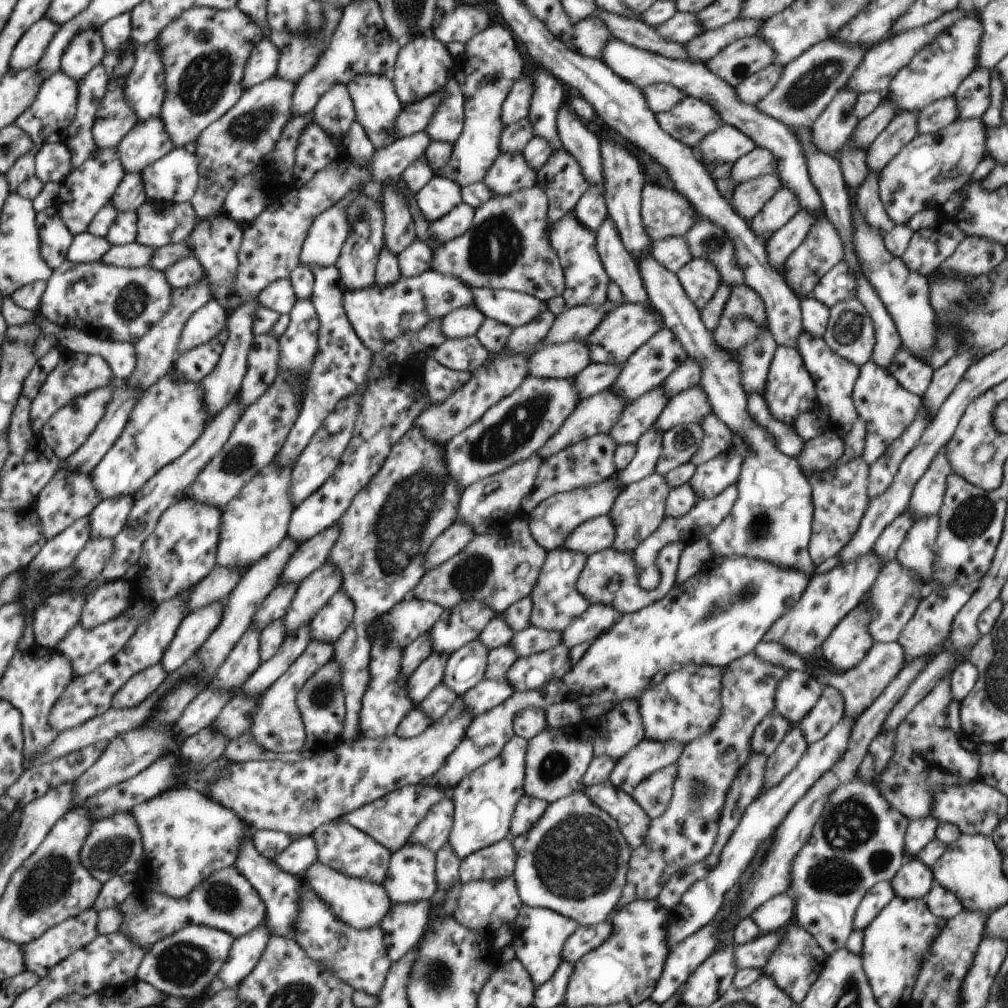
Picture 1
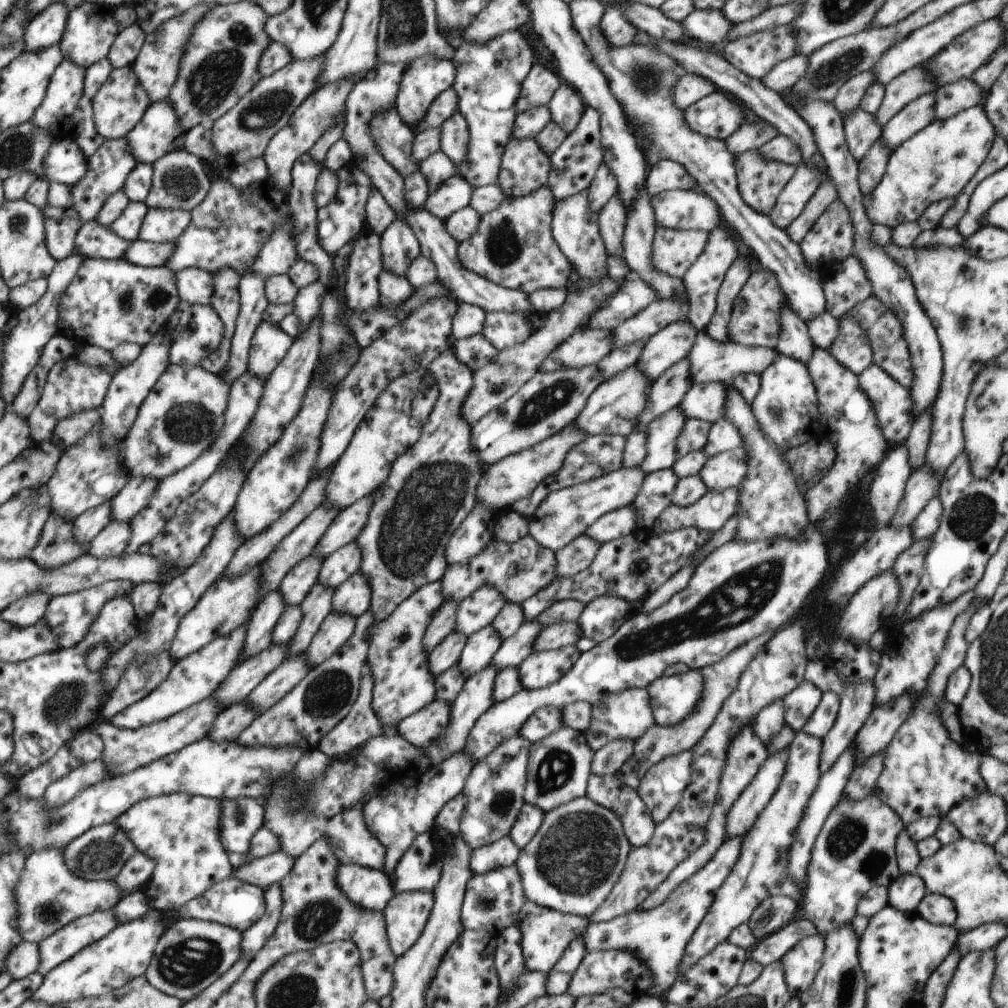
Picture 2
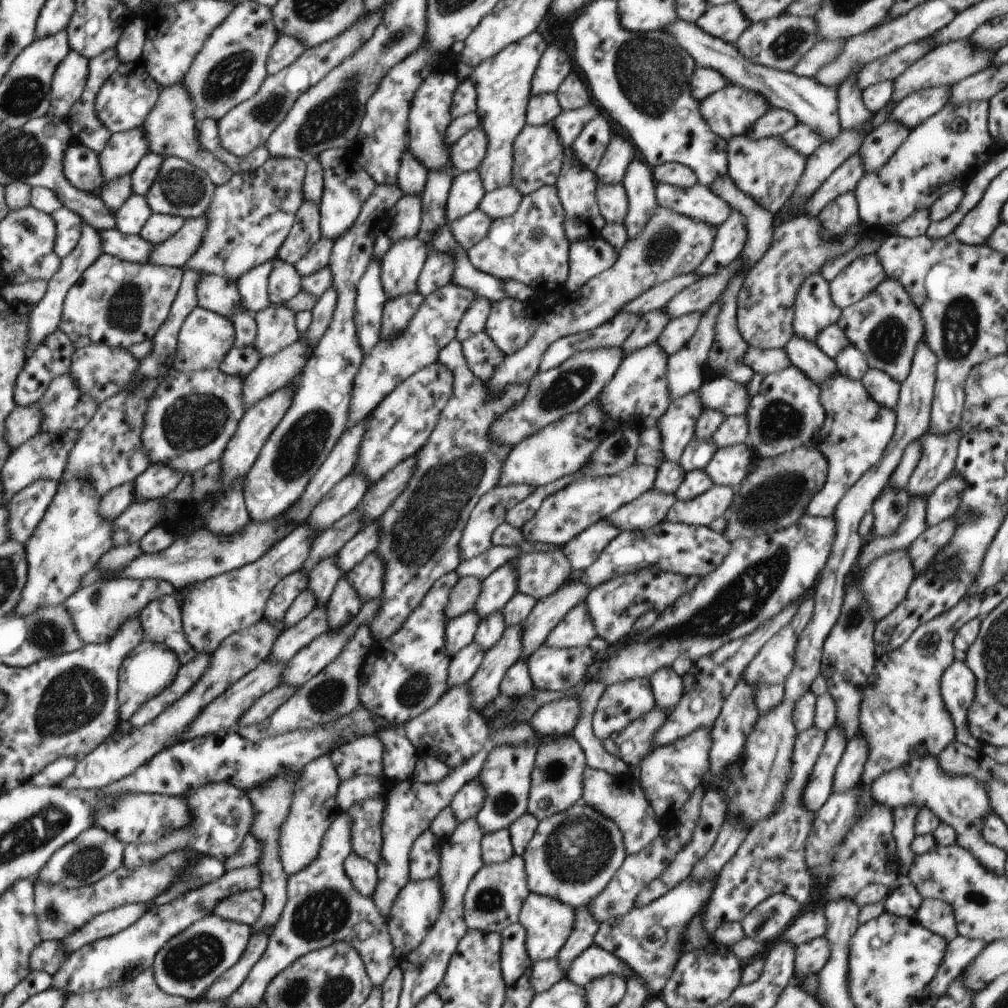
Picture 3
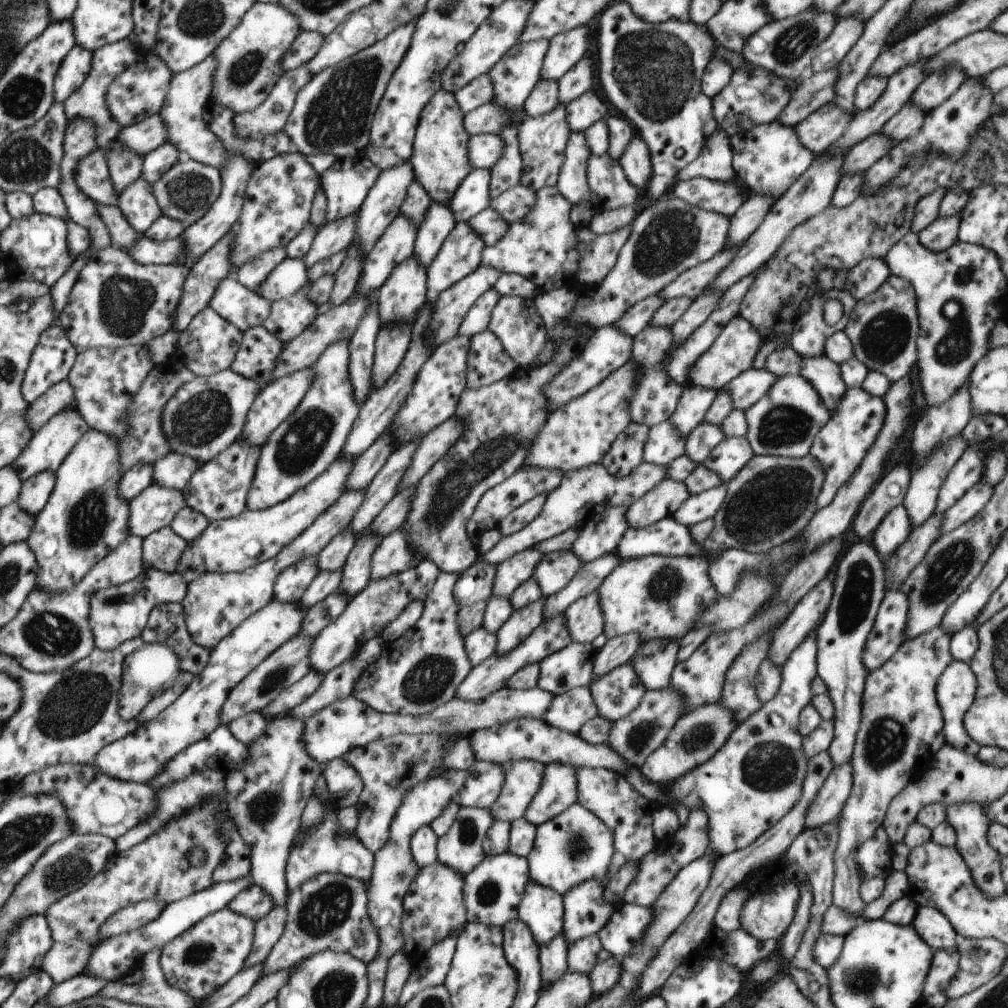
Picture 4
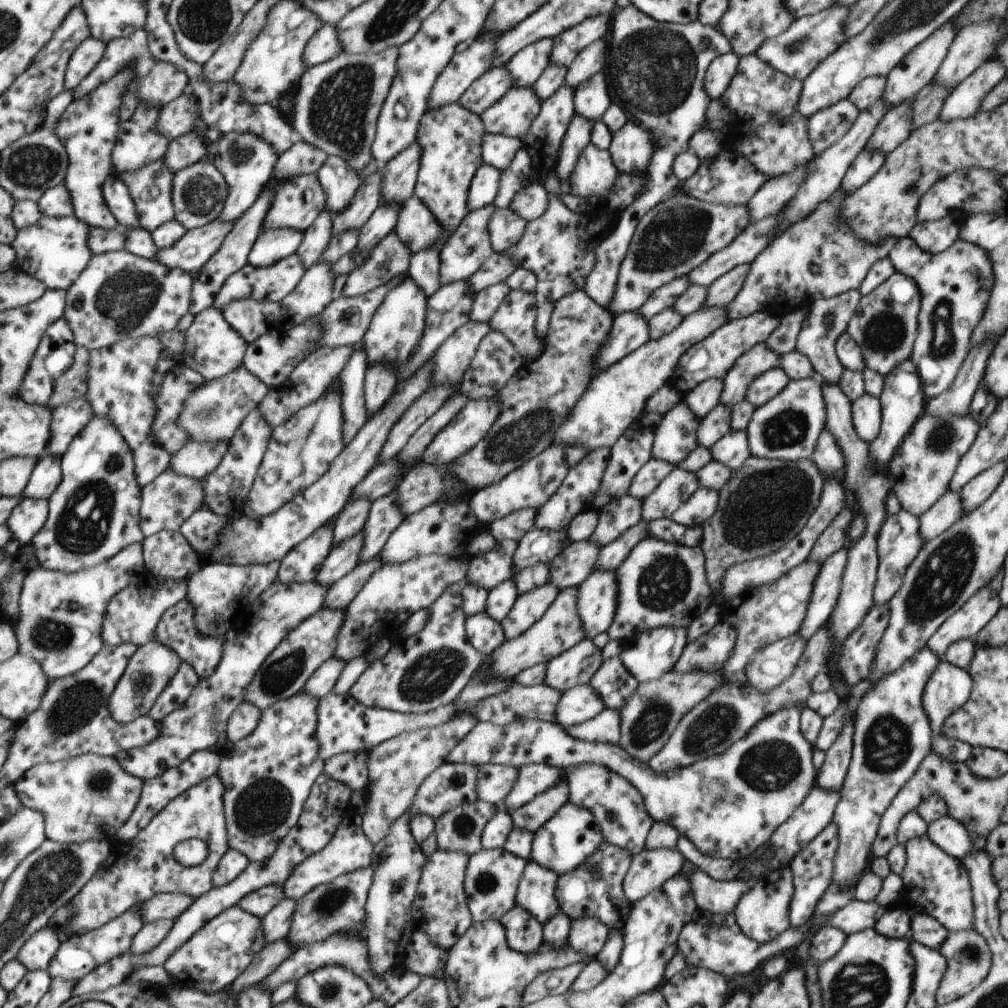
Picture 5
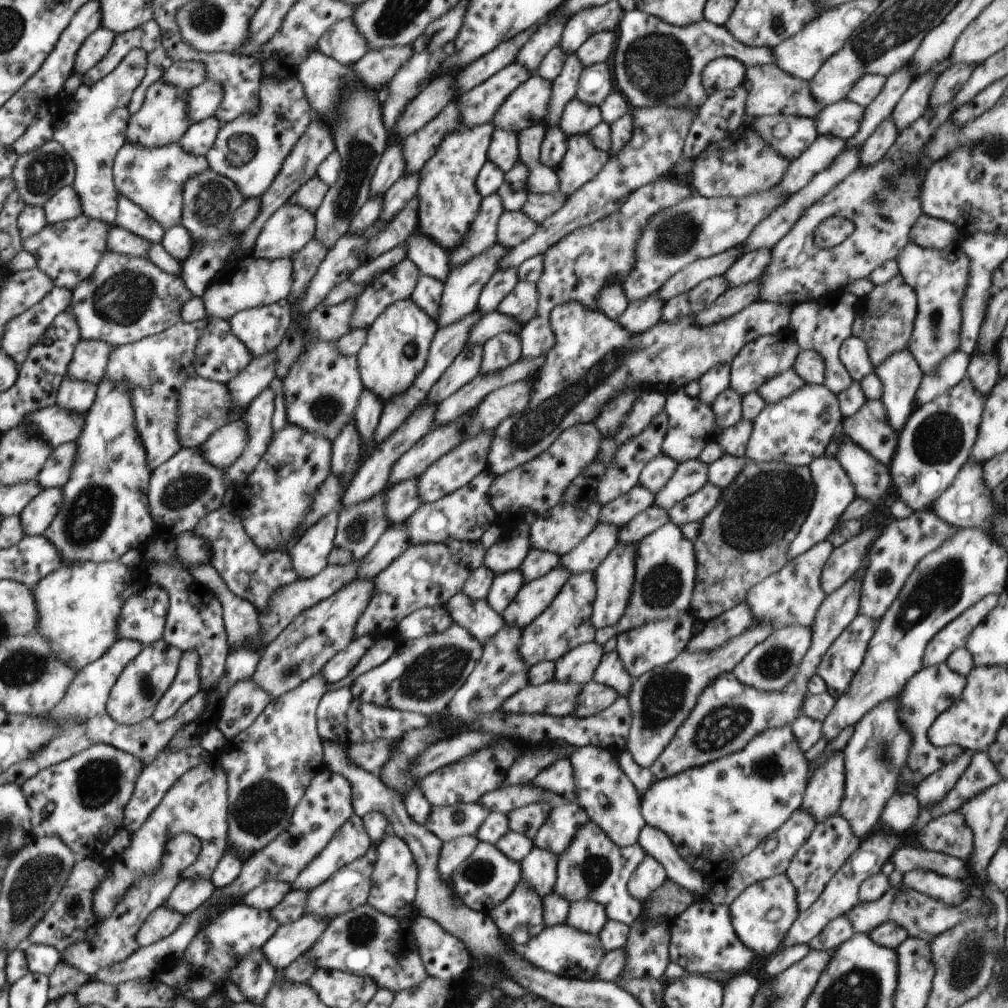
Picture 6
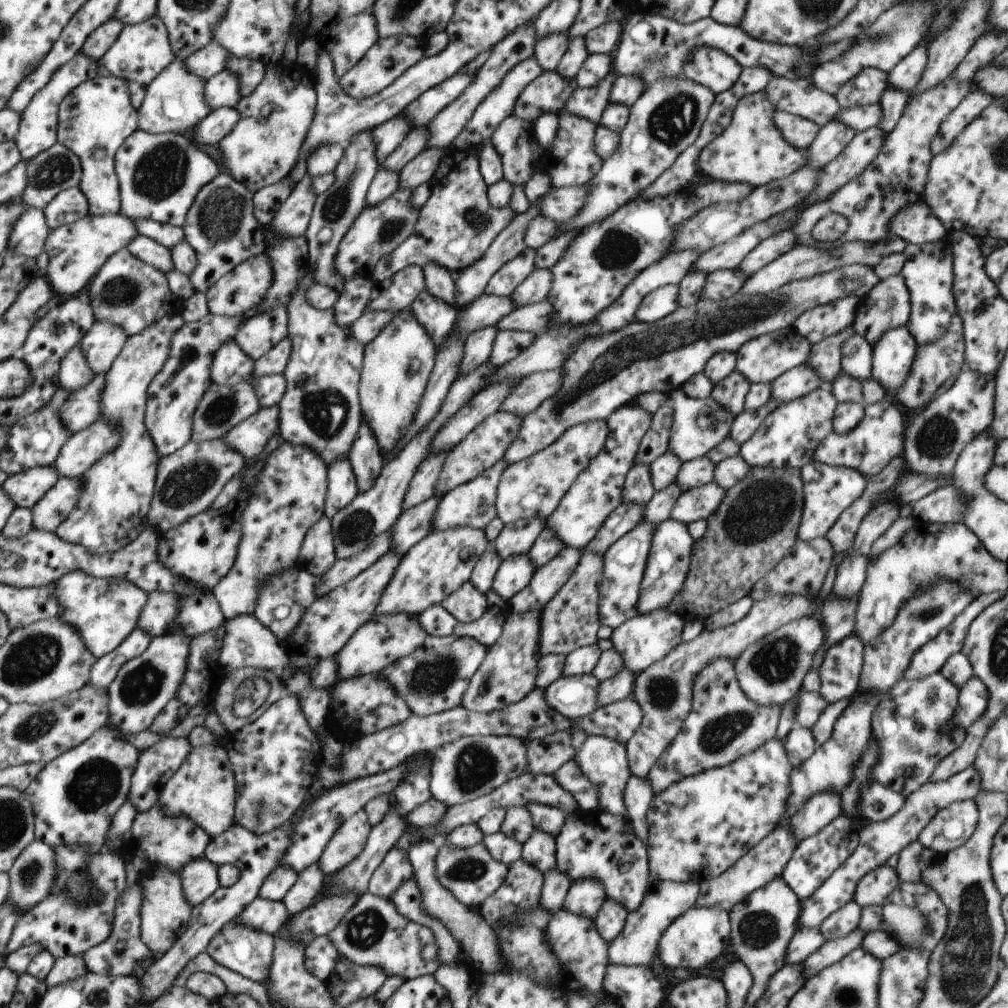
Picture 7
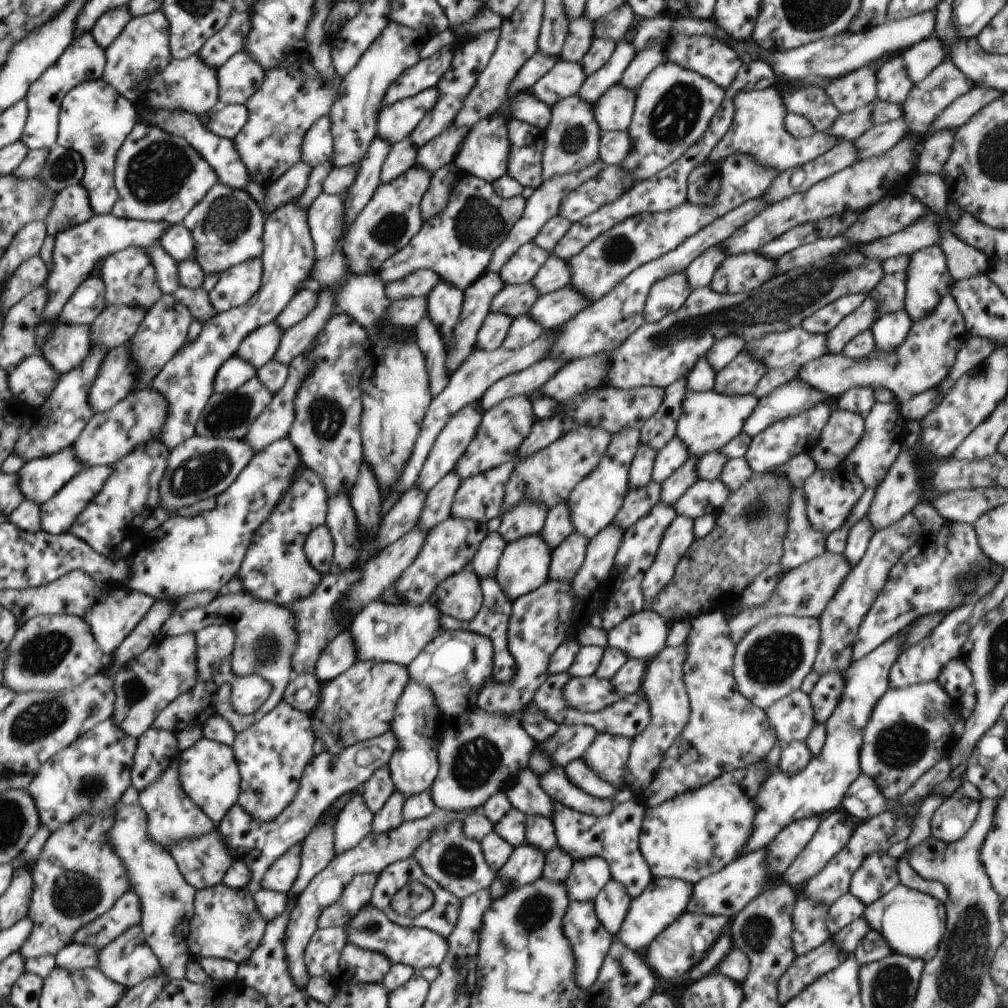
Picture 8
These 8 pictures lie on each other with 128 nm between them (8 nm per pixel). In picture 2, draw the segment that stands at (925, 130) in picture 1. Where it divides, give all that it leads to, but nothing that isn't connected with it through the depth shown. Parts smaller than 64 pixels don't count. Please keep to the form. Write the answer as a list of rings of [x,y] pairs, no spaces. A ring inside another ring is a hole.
[[[961,79],[934,92],[936,121],[944,121],[956,114],[980,104],[983,97],[978,86],[971,80]]]

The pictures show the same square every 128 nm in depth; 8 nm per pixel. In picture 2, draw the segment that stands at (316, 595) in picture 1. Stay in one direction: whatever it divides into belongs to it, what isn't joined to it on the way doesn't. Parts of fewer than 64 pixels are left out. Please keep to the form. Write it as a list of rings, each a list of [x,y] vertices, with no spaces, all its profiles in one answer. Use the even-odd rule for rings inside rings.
[[[354,540],[323,560],[317,582],[328,589],[336,590],[348,578],[359,572],[360,564],[361,551]]]

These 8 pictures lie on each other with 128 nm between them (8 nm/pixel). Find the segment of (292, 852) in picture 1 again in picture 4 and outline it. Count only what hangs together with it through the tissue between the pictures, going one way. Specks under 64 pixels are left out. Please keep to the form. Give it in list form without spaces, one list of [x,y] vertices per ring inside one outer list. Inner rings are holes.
[[[249,876],[238,878],[234,882],[220,882],[220,884],[214,882],[208,890],[190,894],[188,898],[182,898],[178,902],[168,903],[168,906],[162,910],[162,914],[156,920],[152,920],[148,926],[143,926],[142,928],[138,928],[138,930],[119,934],[118,936],[111,936],[106,940],[102,940],[102,942],[98,942],[92,948],[86,972],[82,972],[82,974],[94,976],[94,978],[102,978],[102,980],[108,980],[108,982],[122,982],[127,974],[132,974],[136,968],[140,968],[142,971],[142,958],[144,958],[146,952],[150,952],[154,948],[162,950],[163,946],[166,946],[170,940],[174,940],[182,932],[186,932],[186,930],[192,928],[194,924],[205,916],[226,908],[235,896],[238,896],[242,890],[246,890],[251,884],[252,880],[250,880]]]

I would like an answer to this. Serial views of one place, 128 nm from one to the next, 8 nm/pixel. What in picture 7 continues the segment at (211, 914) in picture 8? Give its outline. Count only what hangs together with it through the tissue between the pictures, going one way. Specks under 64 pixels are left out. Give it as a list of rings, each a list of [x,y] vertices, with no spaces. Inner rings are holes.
[[[236,916],[222,926],[222,930],[208,942],[205,951],[214,959],[214,962],[219,962],[222,966],[258,983],[269,976],[270,964],[274,958],[274,939],[266,932],[252,930],[240,924],[240,918]]]

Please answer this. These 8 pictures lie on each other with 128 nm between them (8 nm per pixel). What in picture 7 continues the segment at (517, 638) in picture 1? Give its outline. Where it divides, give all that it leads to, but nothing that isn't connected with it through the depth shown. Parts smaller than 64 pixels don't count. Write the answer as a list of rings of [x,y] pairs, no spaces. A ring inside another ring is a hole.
[[[642,520],[630,532],[616,540],[604,553],[604,578],[600,584],[600,600],[598,600],[601,625],[615,629],[638,614],[640,585],[656,528],[658,524],[648,524],[646,520]]]

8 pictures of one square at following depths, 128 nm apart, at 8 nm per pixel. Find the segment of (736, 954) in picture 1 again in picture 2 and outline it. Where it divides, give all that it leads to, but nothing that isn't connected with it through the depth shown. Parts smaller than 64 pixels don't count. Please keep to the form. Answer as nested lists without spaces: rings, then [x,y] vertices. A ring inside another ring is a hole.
[[[807,919],[794,920],[772,935],[758,940],[756,946],[748,952],[750,961],[758,962],[763,968],[779,962],[803,937],[819,935],[816,928]]]

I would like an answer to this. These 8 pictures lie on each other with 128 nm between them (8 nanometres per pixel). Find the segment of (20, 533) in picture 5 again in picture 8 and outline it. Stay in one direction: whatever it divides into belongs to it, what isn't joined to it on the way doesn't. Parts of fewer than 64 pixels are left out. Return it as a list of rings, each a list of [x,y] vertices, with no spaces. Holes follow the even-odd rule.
[[[113,465],[82,467],[82,470],[46,502],[40,505],[41,530],[57,535],[68,533],[112,476]]]

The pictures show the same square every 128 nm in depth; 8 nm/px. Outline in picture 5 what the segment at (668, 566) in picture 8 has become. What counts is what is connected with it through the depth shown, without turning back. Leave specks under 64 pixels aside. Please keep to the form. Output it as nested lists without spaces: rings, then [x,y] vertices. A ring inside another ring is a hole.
[[[651,537],[644,538],[615,571],[617,604],[612,625],[606,634],[610,640],[628,642],[636,634],[651,629],[673,627],[688,629],[693,620],[705,613],[713,602],[713,591],[707,580],[705,555],[700,547],[686,547],[679,543],[666,543]]]

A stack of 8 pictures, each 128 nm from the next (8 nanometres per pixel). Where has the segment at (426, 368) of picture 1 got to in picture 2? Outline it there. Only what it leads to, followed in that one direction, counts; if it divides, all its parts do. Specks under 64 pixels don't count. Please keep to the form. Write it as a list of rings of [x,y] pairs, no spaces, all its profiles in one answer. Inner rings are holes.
[[[451,348],[446,353],[438,356],[438,358],[435,360],[432,360],[432,363],[427,367],[427,370],[434,378],[437,388],[439,389],[439,395],[437,396],[436,403],[434,404],[426,423],[423,425],[420,439],[418,439],[408,451],[405,451],[404,454],[402,454],[399,458],[396,458],[396,461],[392,464],[388,479],[386,479],[379,489],[371,496],[372,503],[371,507],[369,508],[368,521],[363,527],[361,534],[355,539],[355,544],[361,551],[361,564],[359,565],[359,572],[367,579],[369,588],[371,589],[371,604],[369,605],[368,612],[370,612],[371,616],[376,621],[388,618],[388,616],[402,602],[404,602],[404,600],[407,600],[413,593],[415,593],[416,590],[419,590],[422,586],[435,581],[440,581],[442,579],[446,568],[449,566],[445,560],[446,546],[448,545],[449,539],[452,537],[453,532],[458,529],[458,526],[460,526],[460,524],[464,521],[464,518],[467,518],[467,515],[471,514],[471,511],[477,504],[475,491],[485,472],[484,468],[486,468],[477,460],[477,455],[471,448],[469,438],[471,434],[471,427],[461,418],[460,415],[460,408],[465,402],[466,396],[472,387],[472,372],[453,356]],[[365,662],[361,678],[359,679],[359,694],[357,700],[354,702],[350,713],[333,730],[330,730],[330,732],[322,738],[319,750],[323,754],[326,754],[326,756],[330,758],[346,755],[347,753],[350,753],[356,748],[362,746],[362,744],[366,743],[370,738],[378,737],[385,733],[386,729],[392,728],[382,727],[371,708],[371,695],[374,684],[375,679],[373,678],[373,672]]]

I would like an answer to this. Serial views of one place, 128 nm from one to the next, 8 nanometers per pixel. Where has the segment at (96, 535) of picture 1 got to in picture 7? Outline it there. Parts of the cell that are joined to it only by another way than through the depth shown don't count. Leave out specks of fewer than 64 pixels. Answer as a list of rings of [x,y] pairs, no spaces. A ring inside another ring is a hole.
[[[270,406],[261,408],[254,416],[250,416],[234,426],[225,436],[228,446],[244,454],[244,458],[258,456],[269,440],[280,432],[280,408]]]

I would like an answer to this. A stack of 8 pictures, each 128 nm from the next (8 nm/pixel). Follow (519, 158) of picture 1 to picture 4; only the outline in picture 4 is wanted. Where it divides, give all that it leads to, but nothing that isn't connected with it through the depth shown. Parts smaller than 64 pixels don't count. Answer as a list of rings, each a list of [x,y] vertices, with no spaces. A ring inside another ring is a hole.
[[[559,102],[559,106],[552,112],[537,118],[527,117],[521,122],[517,135],[523,165],[519,185],[526,186],[532,191],[556,186],[565,160],[567,141],[571,134],[566,123],[565,106]]]

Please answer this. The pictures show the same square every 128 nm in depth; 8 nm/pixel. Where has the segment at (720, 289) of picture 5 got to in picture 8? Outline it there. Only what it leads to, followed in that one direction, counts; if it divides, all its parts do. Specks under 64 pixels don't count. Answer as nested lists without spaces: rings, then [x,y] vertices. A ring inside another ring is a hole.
[[[812,222],[804,223],[794,226],[794,228],[774,238],[772,242],[768,242],[766,246],[762,246],[758,254],[760,254],[760,256],[766,256],[766,258],[774,258],[774,260],[777,260],[777,258],[780,258],[783,254],[799,246],[816,242],[819,238],[820,234],[818,234],[816,224]]]

